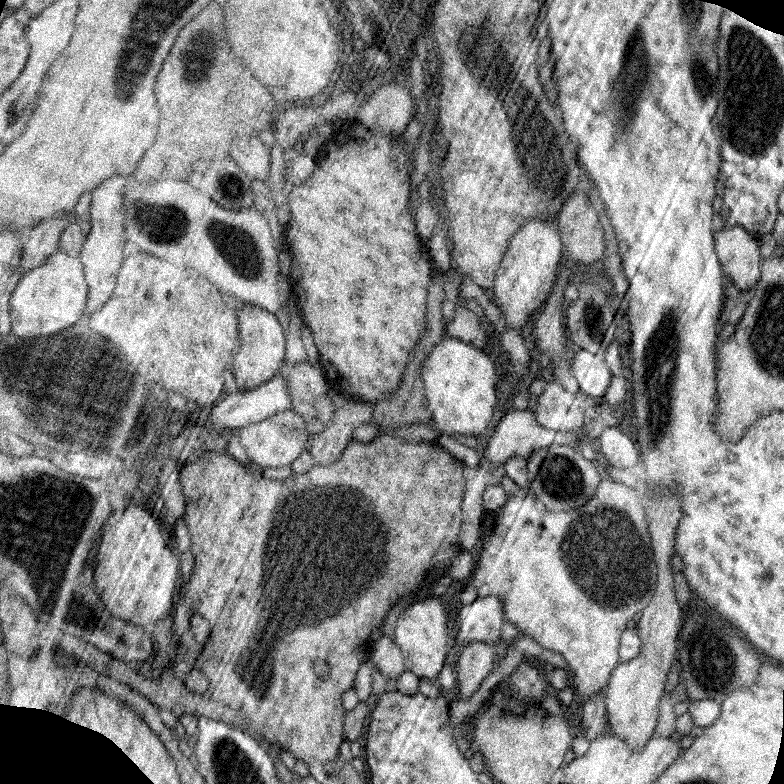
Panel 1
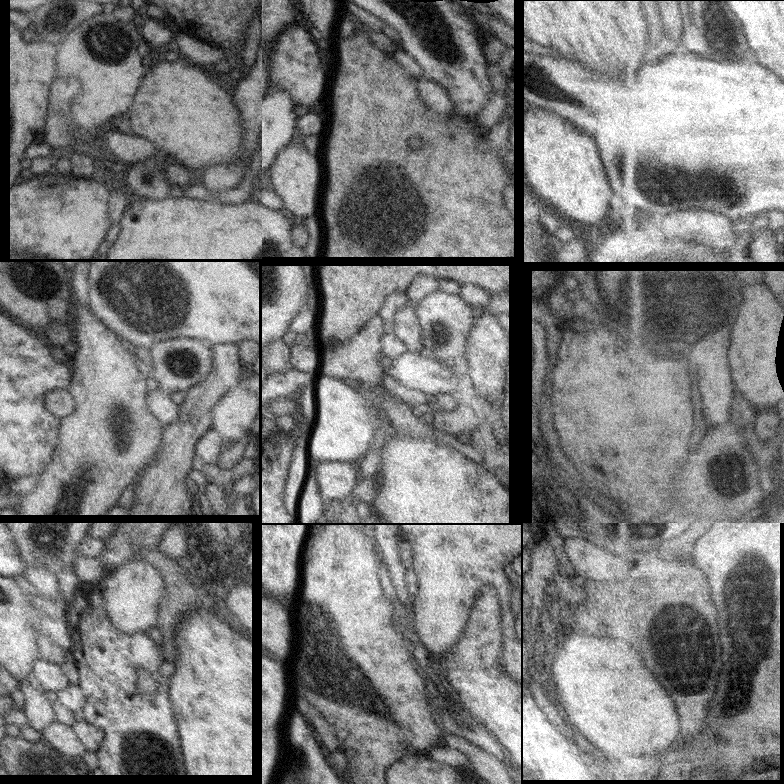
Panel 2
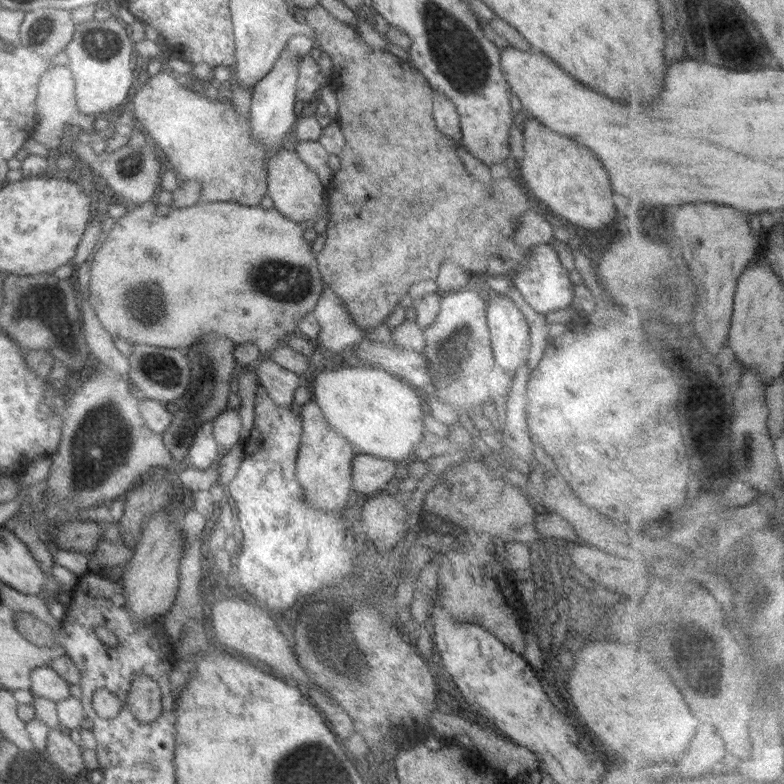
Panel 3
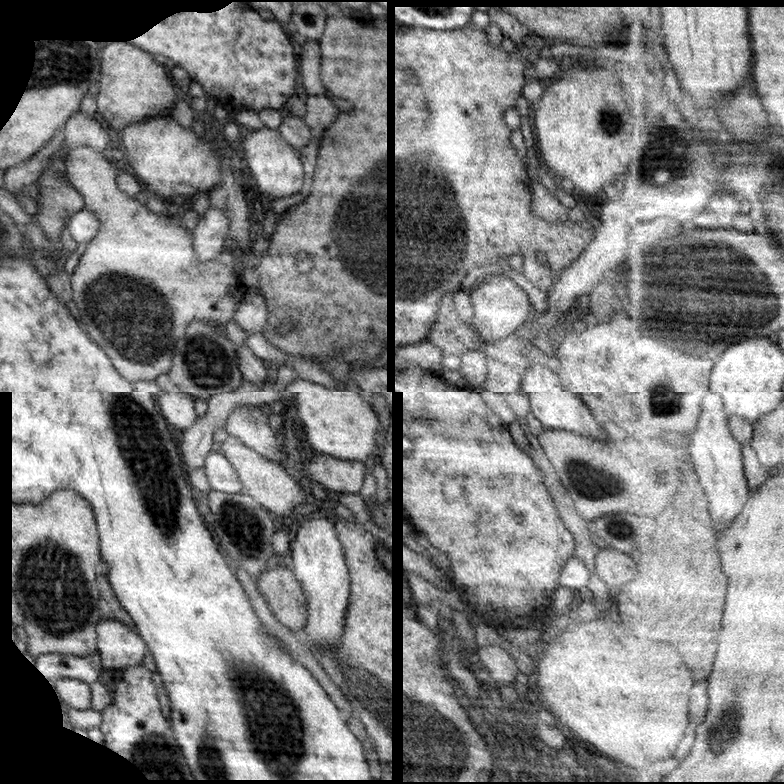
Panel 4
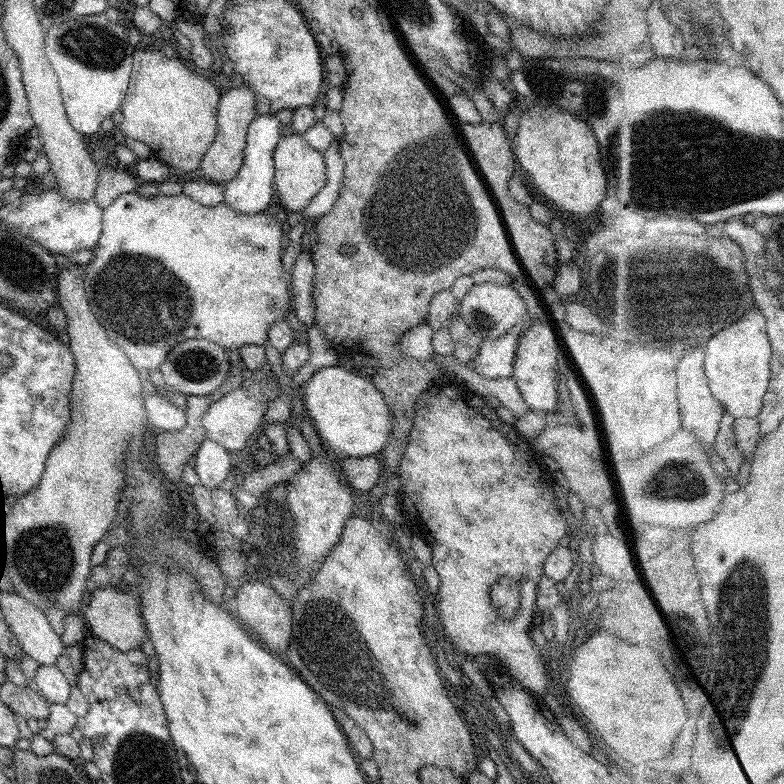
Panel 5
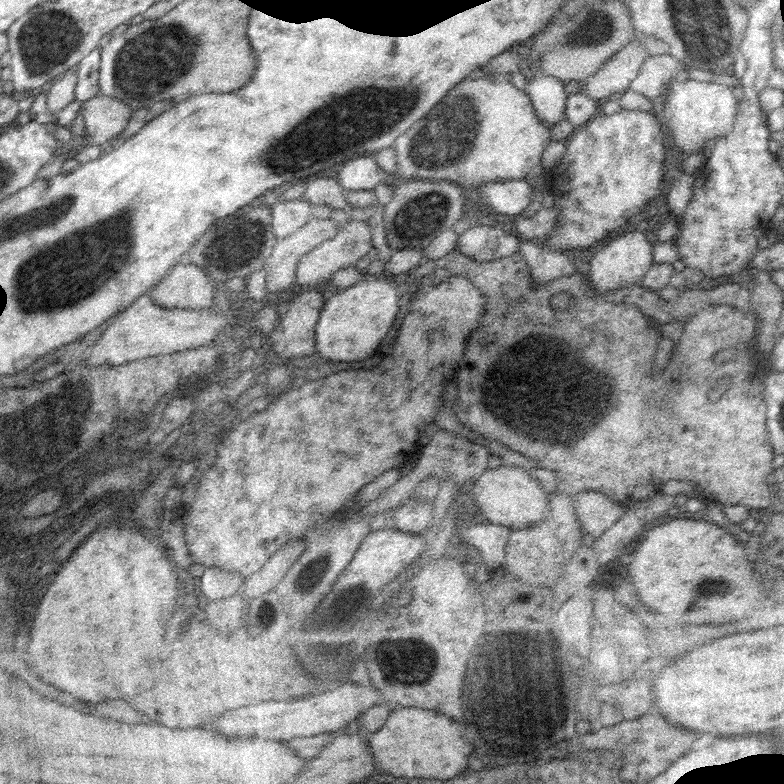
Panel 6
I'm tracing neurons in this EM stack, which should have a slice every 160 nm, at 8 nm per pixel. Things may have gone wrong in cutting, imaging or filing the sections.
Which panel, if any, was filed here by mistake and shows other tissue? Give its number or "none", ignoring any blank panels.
none

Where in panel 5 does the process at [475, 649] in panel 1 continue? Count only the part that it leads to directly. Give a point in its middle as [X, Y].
[224, 159]

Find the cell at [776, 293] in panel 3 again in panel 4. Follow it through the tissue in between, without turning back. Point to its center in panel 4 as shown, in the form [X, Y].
[748, 382]

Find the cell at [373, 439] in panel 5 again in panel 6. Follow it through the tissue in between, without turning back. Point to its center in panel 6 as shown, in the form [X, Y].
[354, 319]

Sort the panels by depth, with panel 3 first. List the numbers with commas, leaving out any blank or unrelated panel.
3, 2, 5, 1, 4, 6

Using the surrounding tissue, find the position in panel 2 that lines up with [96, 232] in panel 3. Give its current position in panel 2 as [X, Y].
[113, 230]

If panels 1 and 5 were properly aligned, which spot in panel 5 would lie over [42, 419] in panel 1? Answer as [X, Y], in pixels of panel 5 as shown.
[703, 255]

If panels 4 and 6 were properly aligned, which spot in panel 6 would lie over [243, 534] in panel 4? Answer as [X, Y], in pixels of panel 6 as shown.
[236, 241]

